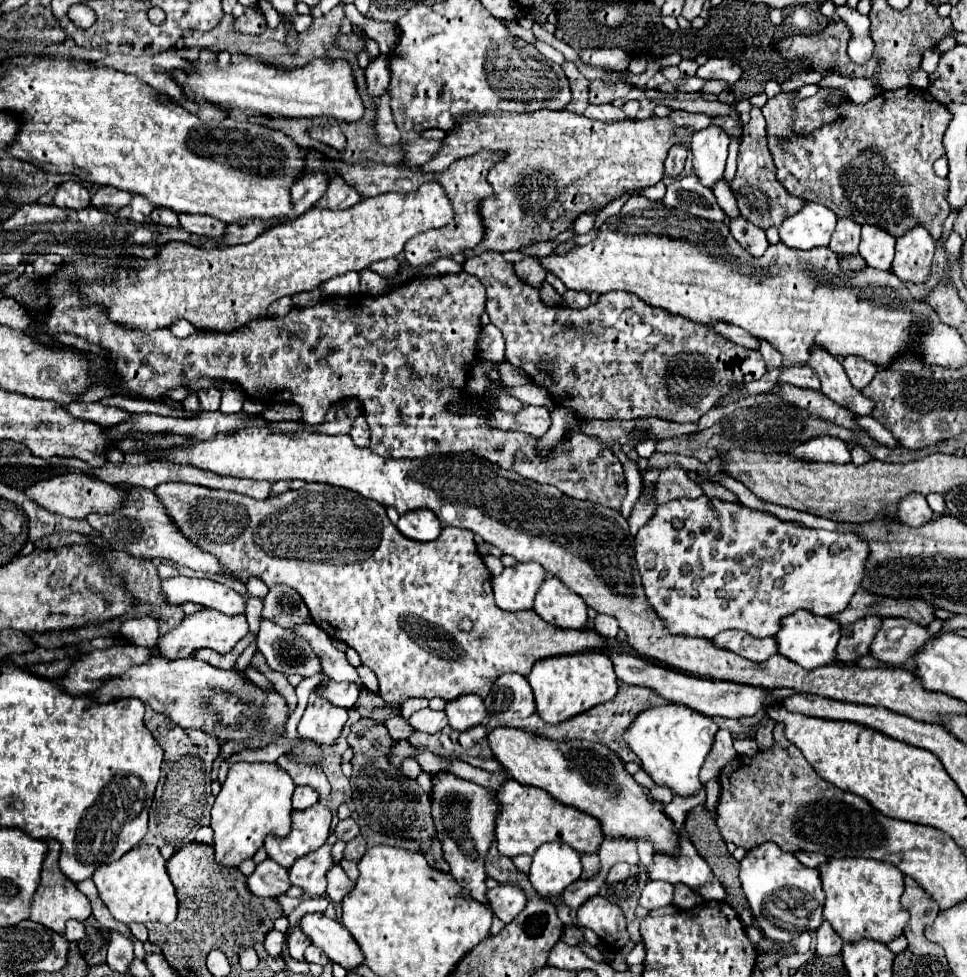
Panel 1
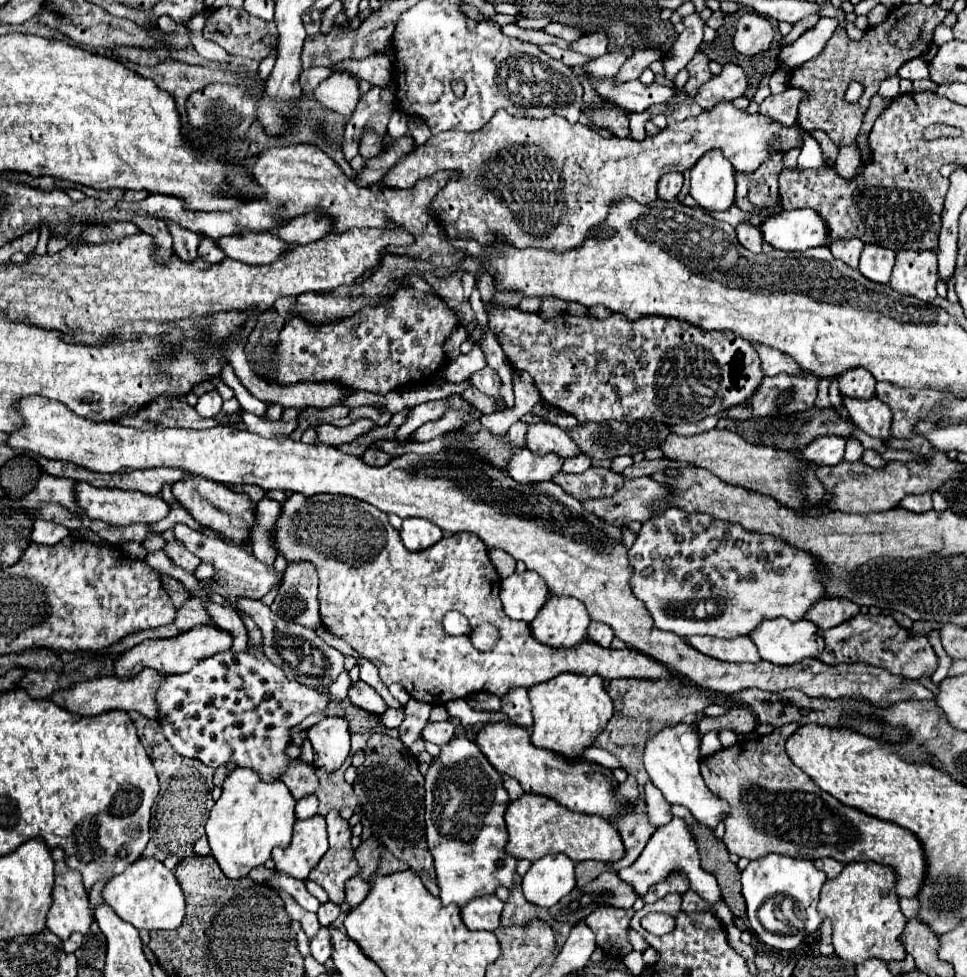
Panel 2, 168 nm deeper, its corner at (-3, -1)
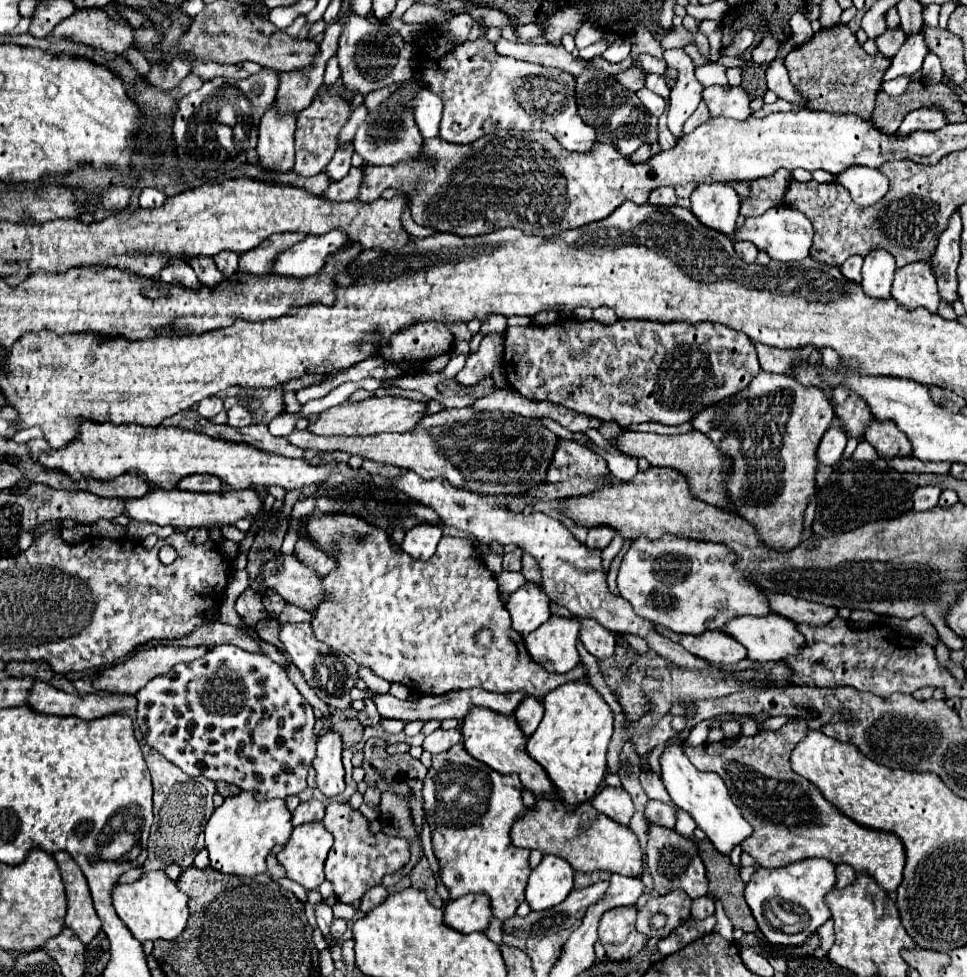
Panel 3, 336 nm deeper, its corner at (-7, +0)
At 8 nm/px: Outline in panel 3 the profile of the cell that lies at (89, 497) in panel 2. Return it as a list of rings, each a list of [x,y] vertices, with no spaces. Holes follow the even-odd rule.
[[[155,488],[143,498],[125,500],[125,516],[137,522],[153,522],[159,526],[175,526],[175,528],[197,528],[197,526],[209,526],[209,524],[235,524],[241,518],[251,516],[253,520],[261,514],[263,502],[259,500],[257,492],[253,490],[227,490],[223,494],[197,494],[197,492],[183,492],[183,490],[161,490]]]

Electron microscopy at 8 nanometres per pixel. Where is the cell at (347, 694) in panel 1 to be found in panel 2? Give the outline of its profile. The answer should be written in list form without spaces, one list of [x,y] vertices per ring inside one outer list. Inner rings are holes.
[[[221,651],[211,657],[201,659],[187,673],[167,677],[157,695],[157,723],[163,729],[169,745],[183,757],[199,759],[209,767],[219,767],[235,763],[237,767],[253,769],[263,781],[277,781],[285,775],[291,757],[287,757],[287,747],[291,745],[289,731],[299,725],[307,715],[315,711],[325,711],[331,699],[311,687],[305,687],[297,681],[289,681],[279,667],[275,667],[259,651]]]

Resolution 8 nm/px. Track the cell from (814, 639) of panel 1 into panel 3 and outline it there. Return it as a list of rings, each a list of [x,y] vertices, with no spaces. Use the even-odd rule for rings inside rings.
[[[769,614],[769,616],[739,616],[725,624],[723,632],[739,640],[747,652],[749,660],[753,662],[769,662],[769,660],[785,660],[789,656],[801,654],[803,650],[803,634],[797,630],[797,624],[789,618],[783,618],[781,614]]]

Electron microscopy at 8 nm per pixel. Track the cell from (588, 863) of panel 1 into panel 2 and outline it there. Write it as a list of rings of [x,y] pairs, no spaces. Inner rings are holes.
[[[583,861],[583,863],[575,863],[575,877],[577,877],[577,887],[587,885],[589,881],[593,881],[599,873],[605,871],[605,865],[599,861]]]

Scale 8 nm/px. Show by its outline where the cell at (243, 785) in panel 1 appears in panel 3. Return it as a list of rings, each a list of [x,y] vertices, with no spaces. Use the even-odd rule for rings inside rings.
[[[253,790],[227,796],[225,802],[215,808],[205,826],[205,848],[209,852],[211,868],[235,874],[235,876],[257,876],[265,872],[265,858],[273,846],[285,846],[291,836],[291,812],[281,798],[263,798]]]

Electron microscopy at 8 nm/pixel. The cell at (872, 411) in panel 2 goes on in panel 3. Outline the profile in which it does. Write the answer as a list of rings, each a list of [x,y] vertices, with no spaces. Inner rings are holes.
[[[871,418],[865,440],[875,446],[881,458],[911,456],[911,444],[907,436],[893,422],[875,422],[875,418]]]

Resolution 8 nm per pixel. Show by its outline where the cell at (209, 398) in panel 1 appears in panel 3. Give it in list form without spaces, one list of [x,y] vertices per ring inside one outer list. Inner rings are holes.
[[[205,398],[201,404],[199,404],[199,414],[205,416],[205,418],[213,418],[215,414],[219,414],[223,410],[223,400],[221,398]]]

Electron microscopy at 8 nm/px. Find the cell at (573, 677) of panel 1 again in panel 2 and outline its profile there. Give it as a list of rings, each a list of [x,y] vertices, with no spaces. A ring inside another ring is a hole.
[[[559,675],[543,687],[533,687],[529,691],[533,703],[533,733],[531,743],[539,749],[553,751],[569,761],[581,759],[585,749],[595,743],[603,733],[607,721],[613,717],[613,703],[605,691],[603,679],[599,677],[579,677],[579,675]]]

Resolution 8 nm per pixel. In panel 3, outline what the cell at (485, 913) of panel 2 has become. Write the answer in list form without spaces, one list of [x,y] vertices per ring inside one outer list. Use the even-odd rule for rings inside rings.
[[[465,894],[445,904],[445,924],[463,932],[485,932],[493,920],[487,894]]]

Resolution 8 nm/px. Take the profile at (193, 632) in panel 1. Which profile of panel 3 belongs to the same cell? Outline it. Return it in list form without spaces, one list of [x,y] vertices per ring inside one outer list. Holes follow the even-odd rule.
[[[147,646],[143,650],[137,650],[129,660],[119,662],[115,666],[105,668],[105,672],[95,680],[95,688],[97,690],[107,690],[107,692],[115,692],[115,694],[135,694],[139,692],[151,678],[159,676],[159,674],[167,674],[167,670],[171,670],[171,666],[179,664],[179,662],[193,662],[195,658],[207,654],[209,646],[195,646],[195,648],[181,648],[181,646]]]

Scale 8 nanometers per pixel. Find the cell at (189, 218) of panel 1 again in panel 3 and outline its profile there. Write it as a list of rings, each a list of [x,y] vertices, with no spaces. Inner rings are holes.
[[[331,230],[323,236],[307,236],[305,240],[297,242],[289,250],[283,250],[279,258],[275,258],[275,274],[297,276],[305,278],[317,274],[325,264],[325,258],[343,248],[347,244],[347,236],[339,230]]]

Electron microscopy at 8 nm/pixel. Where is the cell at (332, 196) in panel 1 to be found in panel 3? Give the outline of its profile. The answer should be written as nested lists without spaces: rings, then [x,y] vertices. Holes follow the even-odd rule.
[[[287,232],[287,234],[273,234],[271,238],[267,238],[265,242],[261,242],[255,250],[249,250],[245,254],[241,254],[239,258],[239,270],[241,272],[251,272],[251,274],[269,274],[273,260],[279,252],[287,250],[289,246],[293,246],[295,242],[303,240],[305,234],[299,232]]]

